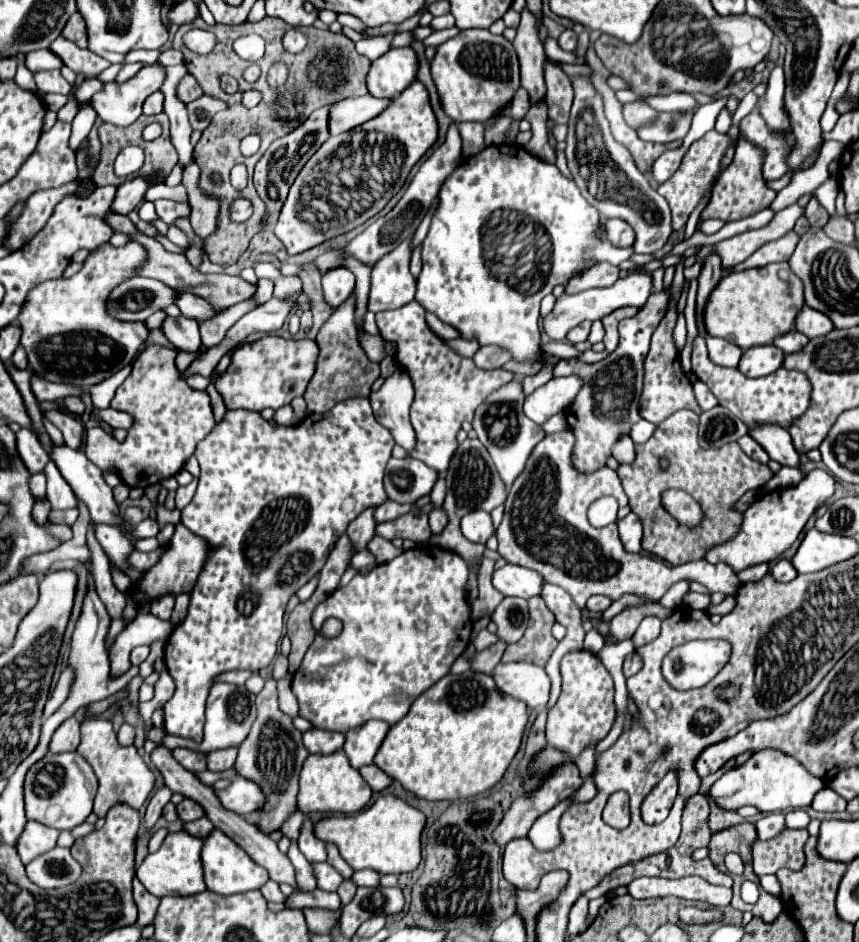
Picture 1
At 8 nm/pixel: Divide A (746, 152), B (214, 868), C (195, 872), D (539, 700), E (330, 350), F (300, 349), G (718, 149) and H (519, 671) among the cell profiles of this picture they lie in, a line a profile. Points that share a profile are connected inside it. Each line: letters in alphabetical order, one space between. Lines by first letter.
A
B
C
D H
E
F
G

